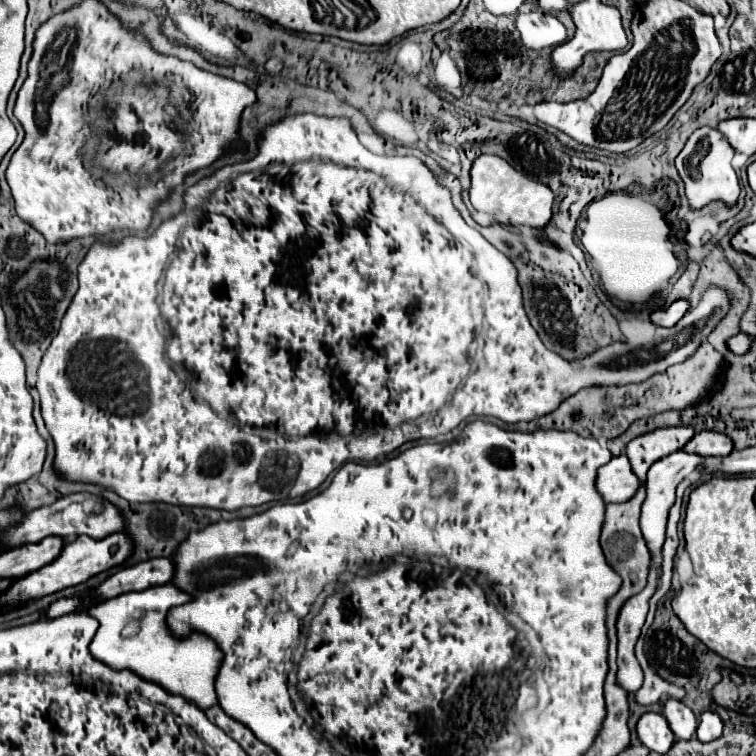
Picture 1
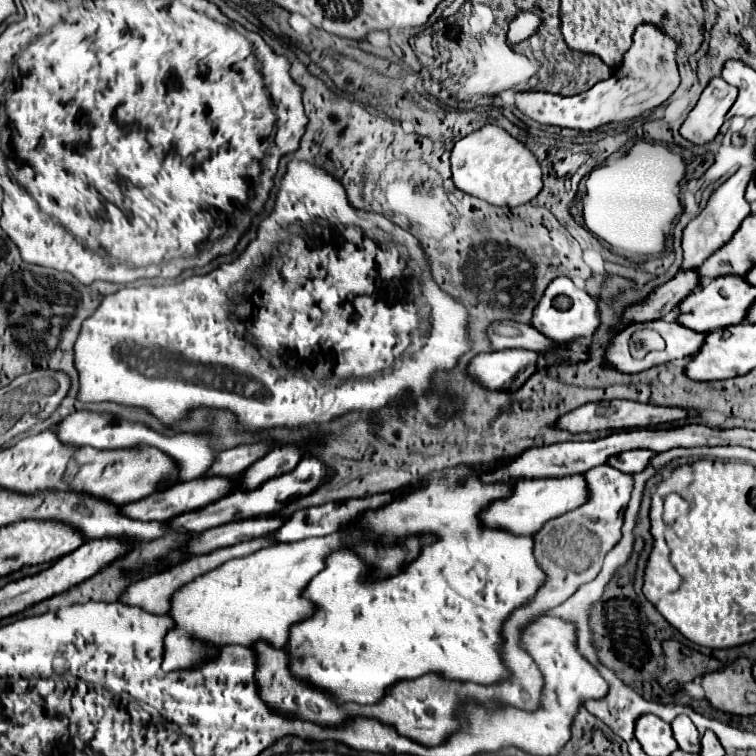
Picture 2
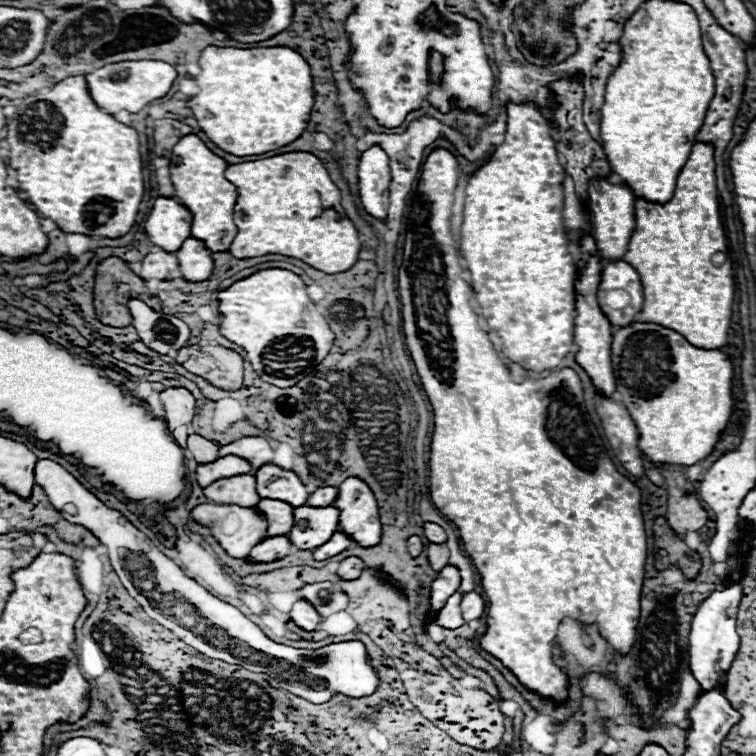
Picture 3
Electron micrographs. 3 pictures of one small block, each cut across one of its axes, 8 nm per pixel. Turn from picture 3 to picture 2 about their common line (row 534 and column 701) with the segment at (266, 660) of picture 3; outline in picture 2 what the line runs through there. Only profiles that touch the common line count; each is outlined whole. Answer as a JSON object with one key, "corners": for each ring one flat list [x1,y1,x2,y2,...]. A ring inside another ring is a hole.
{"corners":[[714,78,702,92,694,110,680,126,680,134,696,146,712,142,720,126,724,124,724,116,734,104,736,94,738,90,734,86,730,86,722,78]]}

